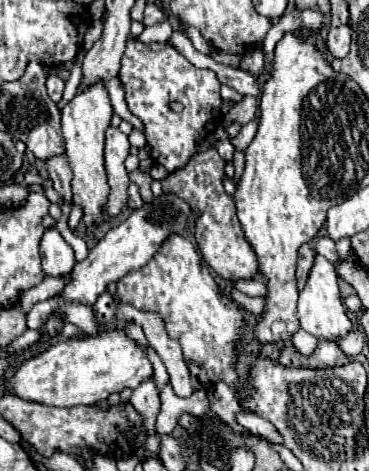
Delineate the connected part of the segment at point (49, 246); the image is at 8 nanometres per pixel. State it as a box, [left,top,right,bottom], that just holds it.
[40,227,76,277]

